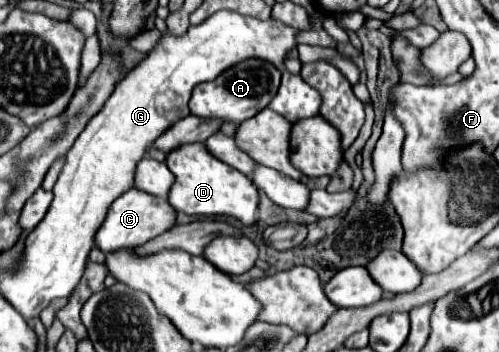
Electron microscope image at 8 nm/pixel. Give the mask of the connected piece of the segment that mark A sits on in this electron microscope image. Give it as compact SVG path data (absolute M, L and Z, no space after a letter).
M245 60L225 70L219 78L199 84L193 90L193 96L189 102L191 114L201 116L201 118L223 118L227 122L241 124L243 120L267 108L267 104L271 102L271 98L275 96L279 88L279 80L281 80L281 72L273 64L265 60Z

